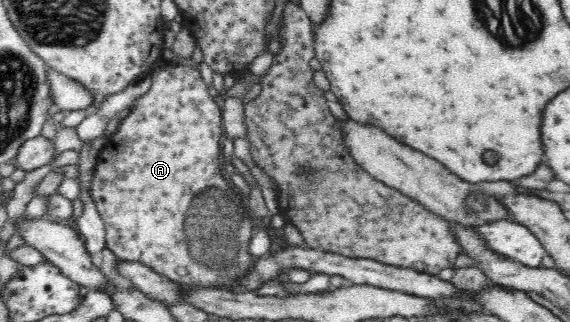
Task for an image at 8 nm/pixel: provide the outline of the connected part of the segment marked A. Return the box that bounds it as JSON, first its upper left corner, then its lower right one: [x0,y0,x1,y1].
[90,63,260,291]

